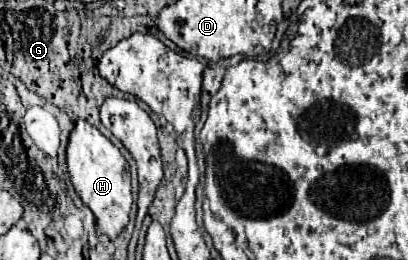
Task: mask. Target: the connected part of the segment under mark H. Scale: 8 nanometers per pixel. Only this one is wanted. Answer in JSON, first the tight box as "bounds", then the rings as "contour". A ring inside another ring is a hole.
{"bounds":[66,120,132,240],"contour":[[[76,120],[76,126],[70,134],[66,158],[68,158],[70,180],[74,184],[76,194],[96,216],[98,234],[104,234],[110,240],[116,240],[126,228],[128,214],[132,208],[130,172],[128,172],[126,158],[108,138],[104,138],[94,126],[90,126],[84,120]]]}

